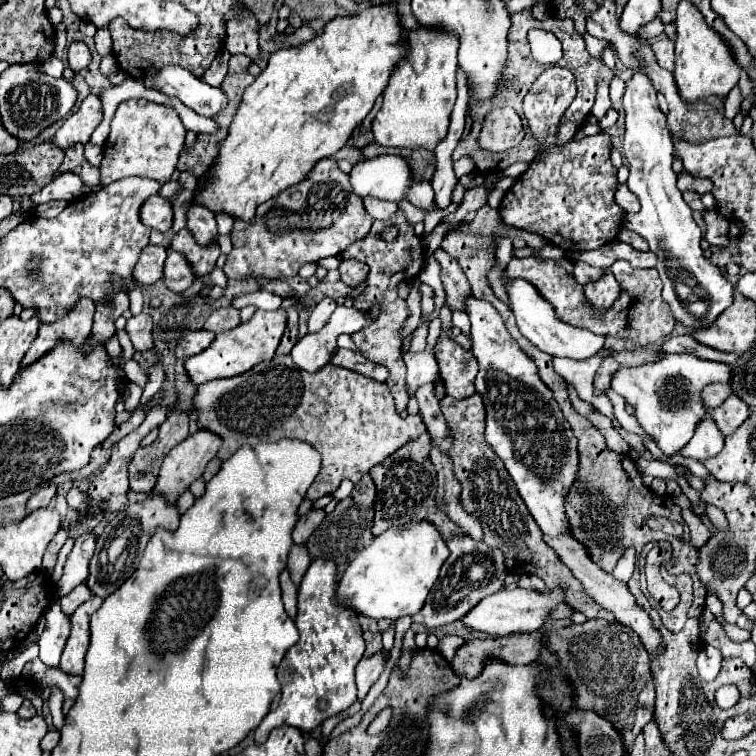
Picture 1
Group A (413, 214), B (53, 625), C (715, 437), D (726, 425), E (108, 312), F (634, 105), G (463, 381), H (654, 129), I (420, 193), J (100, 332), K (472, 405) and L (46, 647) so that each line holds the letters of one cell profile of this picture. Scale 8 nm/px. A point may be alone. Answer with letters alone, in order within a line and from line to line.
A
B L
C
D
E J
F H
G
I
K

